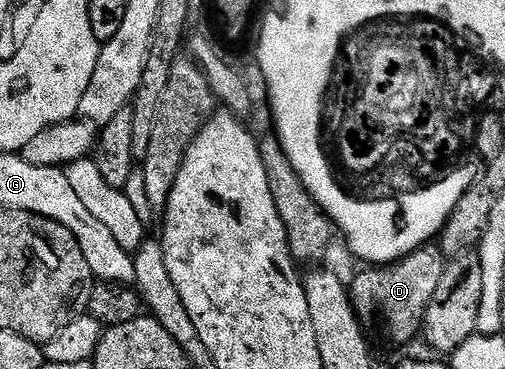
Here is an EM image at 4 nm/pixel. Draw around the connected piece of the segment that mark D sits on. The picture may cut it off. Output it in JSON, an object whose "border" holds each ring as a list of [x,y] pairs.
{"border":[[[428,244],[407,254],[398,262],[375,264],[363,268],[352,282],[349,282],[349,293],[355,313],[360,319],[368,320],[380,310],[383,322],[387,325],[387,334],[400,348],[406,347],[420,337],[423,328],[423,317],[429,308],[429,300],[433,300],[433,292],[437,292],[437,284],[441,284],[441,276],[445,272],[448,259],[438,245]]]}

